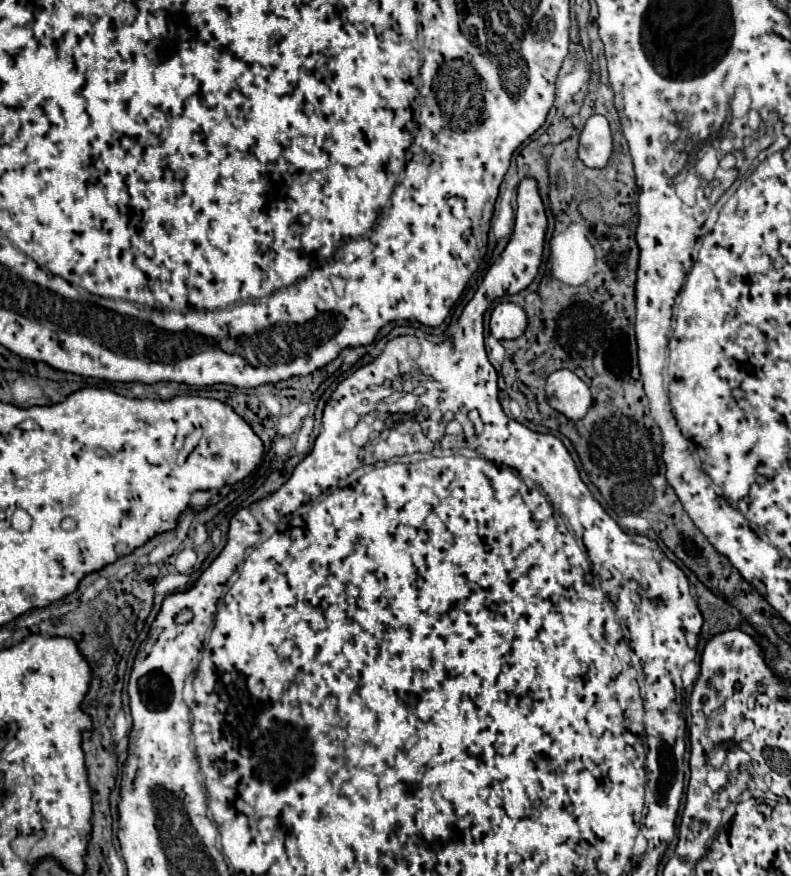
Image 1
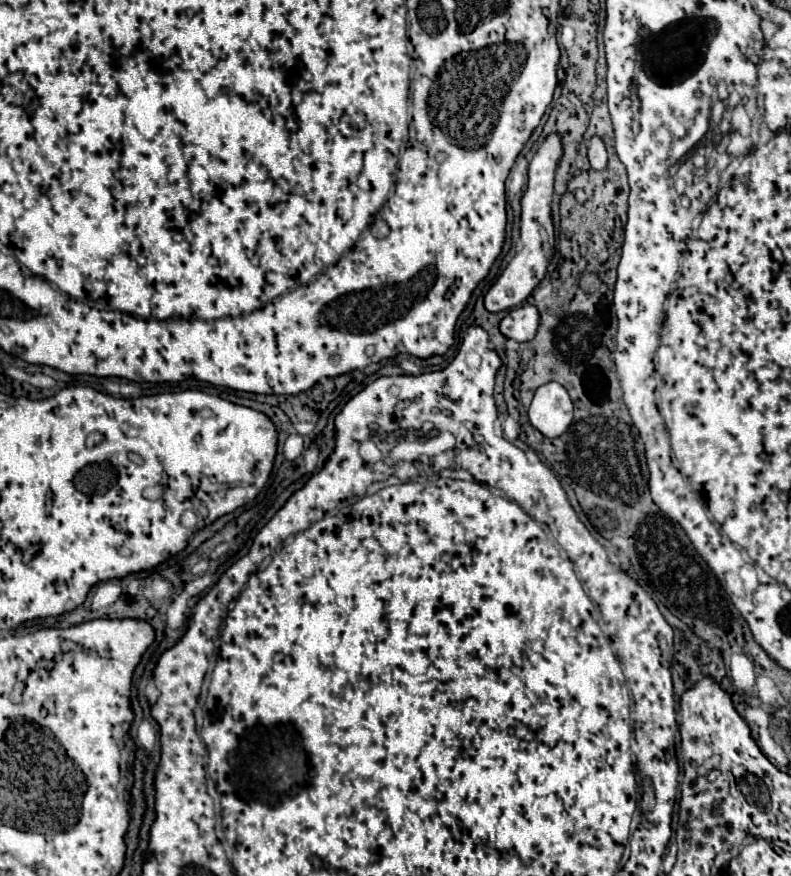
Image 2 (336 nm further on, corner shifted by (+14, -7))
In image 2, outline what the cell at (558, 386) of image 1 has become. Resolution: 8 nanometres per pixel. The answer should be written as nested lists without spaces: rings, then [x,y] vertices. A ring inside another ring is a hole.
[[[556,381],[538,387],[532,405],[528,409],[530,423],[544,437],[560,437],[572,423],[572,413],[574,413],[572,399],[568,391]]]

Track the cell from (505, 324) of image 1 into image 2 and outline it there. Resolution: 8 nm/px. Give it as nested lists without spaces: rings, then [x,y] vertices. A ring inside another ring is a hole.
[[[522,305],[512,311],[500,321],[500,333],[506,339],[514,339],[518,343],[530,341],[538,329],[538,311],[532,305]]]

